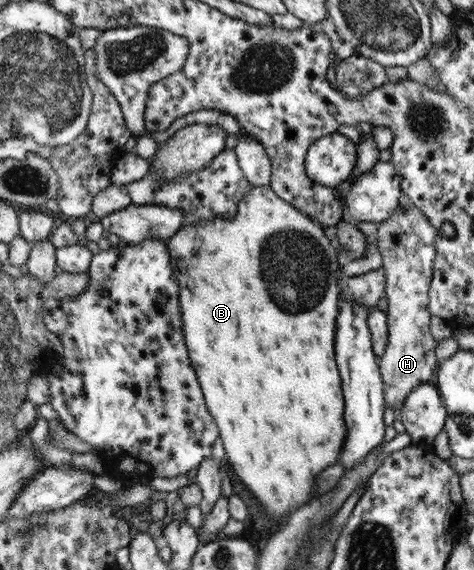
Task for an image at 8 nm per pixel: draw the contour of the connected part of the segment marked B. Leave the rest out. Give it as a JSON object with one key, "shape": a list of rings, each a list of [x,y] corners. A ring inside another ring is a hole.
{"shape":[[[252,185],[251,191],[238,202],[237,211],[233,216],[215,220],[199,221],[181,227],[178,233],[168,239],[167,248],[171,257],[174,279],[178,285],[178,299],[182,311],[183,333],[187,346],[189,363],[196,371],[204,398],[217,424],[225,455],[237,477],[251,491],[257,502],[269,519],[283,519],[298,506],[309,503],[313,492],[316,491],[316,477],[330,465],[337,463],[346,440],[346,425],[343,419],[343,391],[341,377],[335,363],[335,330],[336,317],[339,313],[339,280],[341,278],[341,261],[337,249],[327,238],[323,227],[314,225],[315,220],[307,217],[291,203],[277,197],[269,185]]]}

